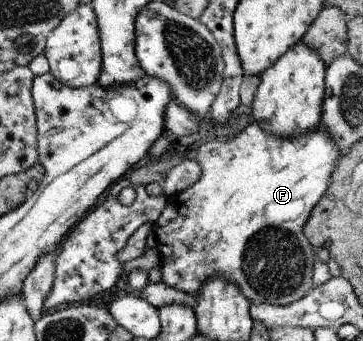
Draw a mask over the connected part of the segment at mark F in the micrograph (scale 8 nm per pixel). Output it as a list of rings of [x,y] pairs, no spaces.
[[[253,121],[244,128],[236,136],[225,139],[213,139],[205,143],[196,150],[195,160],[201,165],[201,177],[195,185],[191,185],[187,189],[175,194],[172,198],[168,198],[167,205],[163,213],[160,215],[156,228],[153,232],[159,243],[160,265],[158,270],[161,272],[159,281],[163,281],[165,285],[191,293],[194,295],[199,289],[203,288],[205,283],[209,281],[209,277],[225,277],[231,283],[236,283],[237,287],[244,292],[246,296],[255,304],[268,303],[269,305],[286,306],[291,303],[299,302],[305,295],[311,294],[311,271],[313,271],[313,249],[307,241],[308,236],[304,231],[304,227],[308,223],[308,219],[312,215],[317,203],[324,197],[328,191],[328,187],[332,183],[332,174],[335,173],[336,167],[343,157],[344,149],[337,147],[336,140],[333,135],[329,135],[329,131],[323,131],[323,127],[319,126],[317,131],[311,131],[309,135],[299,135],[293,139],[279,139],[273,137],[271,133],[265,133],[260,121]]]

